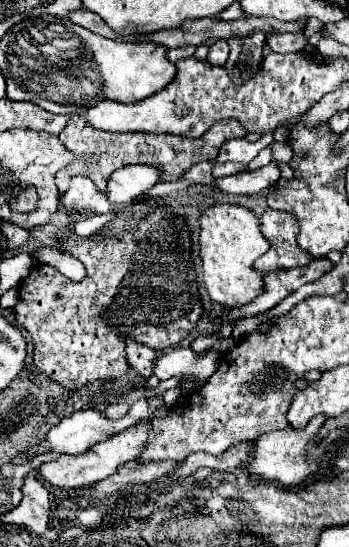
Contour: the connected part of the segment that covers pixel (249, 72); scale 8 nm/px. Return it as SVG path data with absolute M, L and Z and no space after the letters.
M258 32L250 38L230 38L230 56L224 64L234 84L244 84L250 80L258 66L262 64L262 46L264 46L266 34Z

